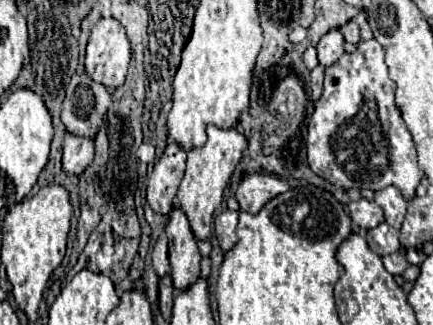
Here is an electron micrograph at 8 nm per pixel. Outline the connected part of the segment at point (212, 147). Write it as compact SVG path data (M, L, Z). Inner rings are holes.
M209 125L207 143L203 147L193 147L187 153L187 169L185 169L183 181L179 185L175 203L185 211L187 219L191 223L191 229L199 241L211 237L213 213L221 205L223 191L225 191L245 147L247 147L247 137L243 135L243 131L239 131L239 127L223 129L223 127Z

